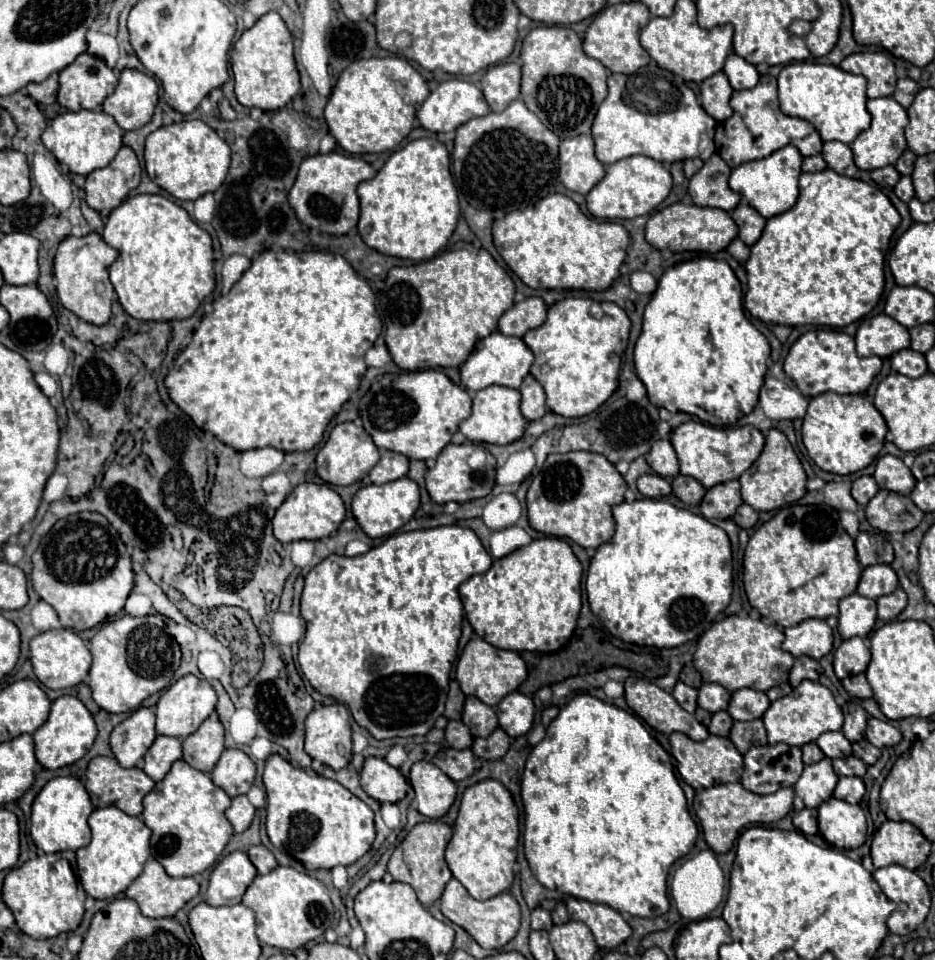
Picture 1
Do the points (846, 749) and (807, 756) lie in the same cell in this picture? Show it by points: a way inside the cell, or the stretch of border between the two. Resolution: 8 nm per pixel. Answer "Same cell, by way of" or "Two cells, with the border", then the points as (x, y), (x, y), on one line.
Two cells, with the border (815, 742), (818, 745), (818, 748), (820, 748), (820, 750), (824, 752), (825, 757)

